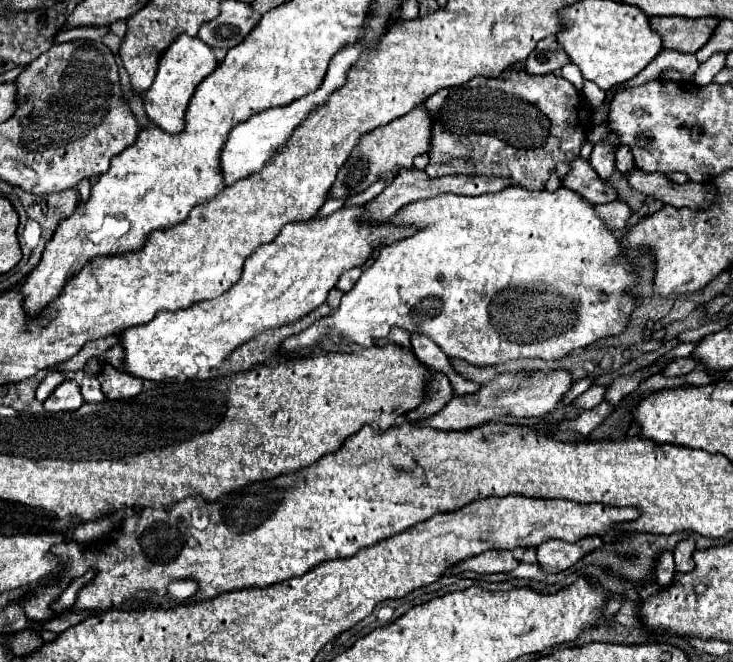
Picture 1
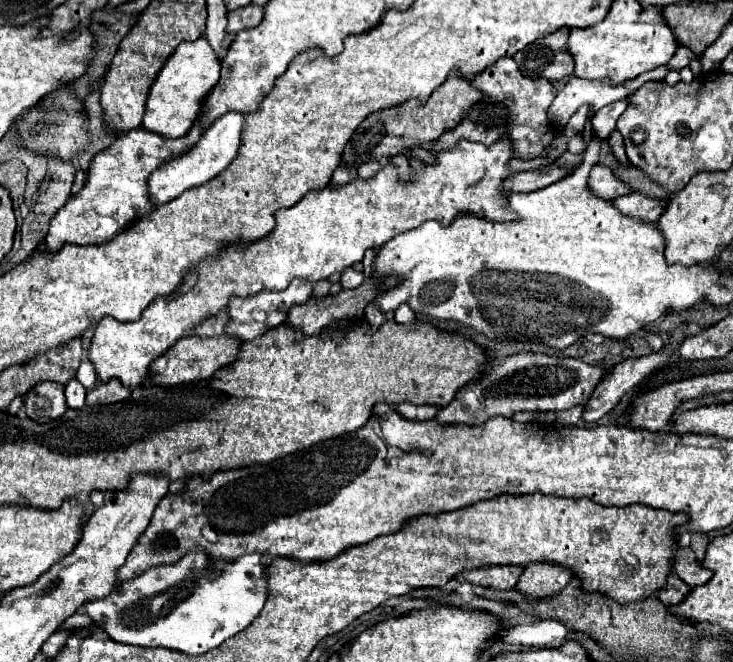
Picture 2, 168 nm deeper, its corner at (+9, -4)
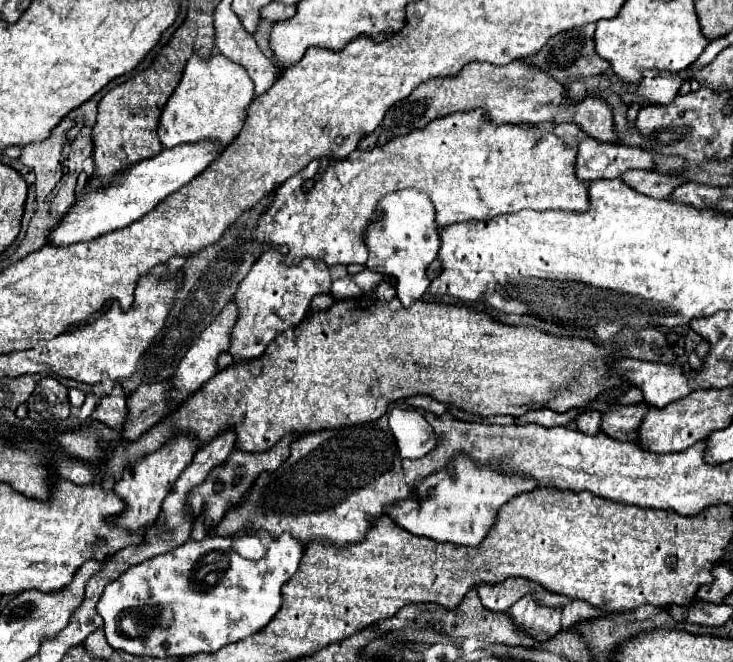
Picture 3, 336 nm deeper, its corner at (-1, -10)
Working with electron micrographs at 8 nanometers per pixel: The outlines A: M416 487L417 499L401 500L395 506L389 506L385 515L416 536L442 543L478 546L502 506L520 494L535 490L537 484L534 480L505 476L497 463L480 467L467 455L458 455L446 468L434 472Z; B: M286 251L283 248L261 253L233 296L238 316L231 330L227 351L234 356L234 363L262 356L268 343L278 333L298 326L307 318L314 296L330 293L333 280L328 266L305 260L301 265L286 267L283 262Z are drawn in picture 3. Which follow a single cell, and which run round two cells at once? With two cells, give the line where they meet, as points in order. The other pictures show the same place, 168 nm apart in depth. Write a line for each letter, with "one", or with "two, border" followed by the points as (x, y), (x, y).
A: one
B: one

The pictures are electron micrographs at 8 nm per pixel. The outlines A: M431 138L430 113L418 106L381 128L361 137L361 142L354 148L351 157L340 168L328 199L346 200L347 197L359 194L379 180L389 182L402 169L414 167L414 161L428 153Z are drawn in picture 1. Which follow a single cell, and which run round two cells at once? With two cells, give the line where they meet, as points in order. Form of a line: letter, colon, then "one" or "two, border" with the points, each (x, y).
A: one

